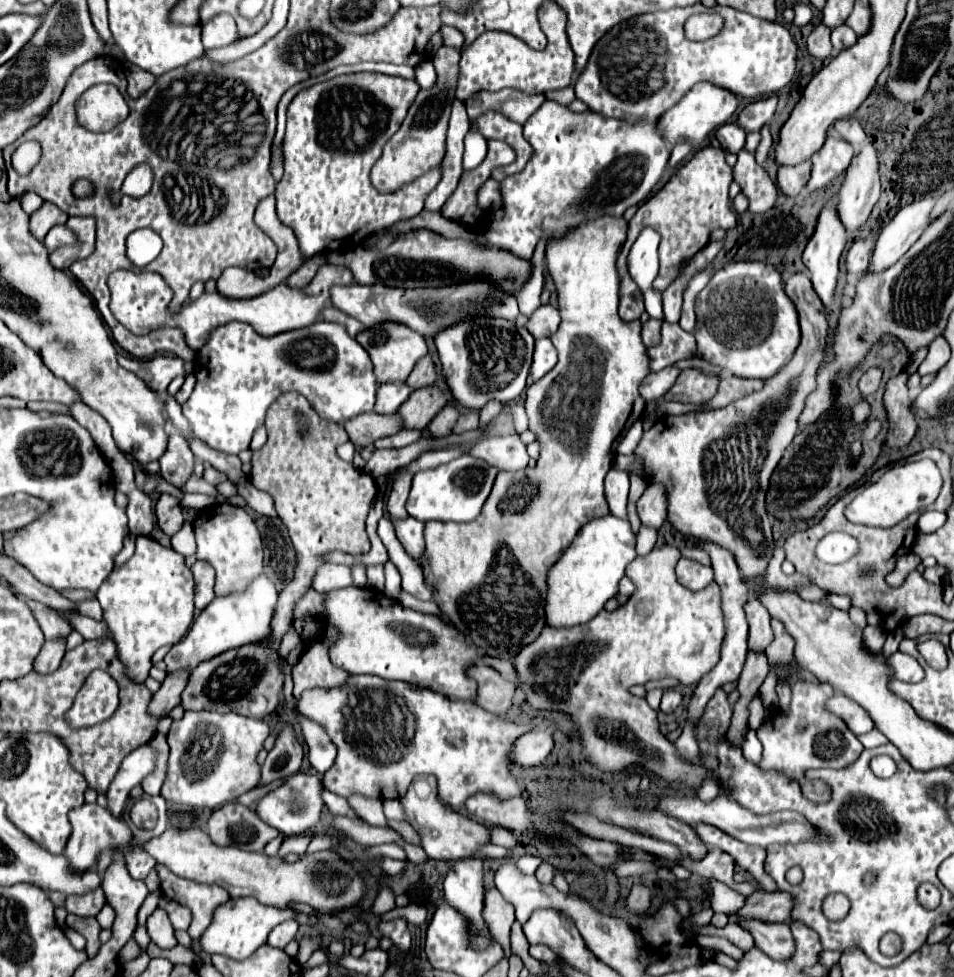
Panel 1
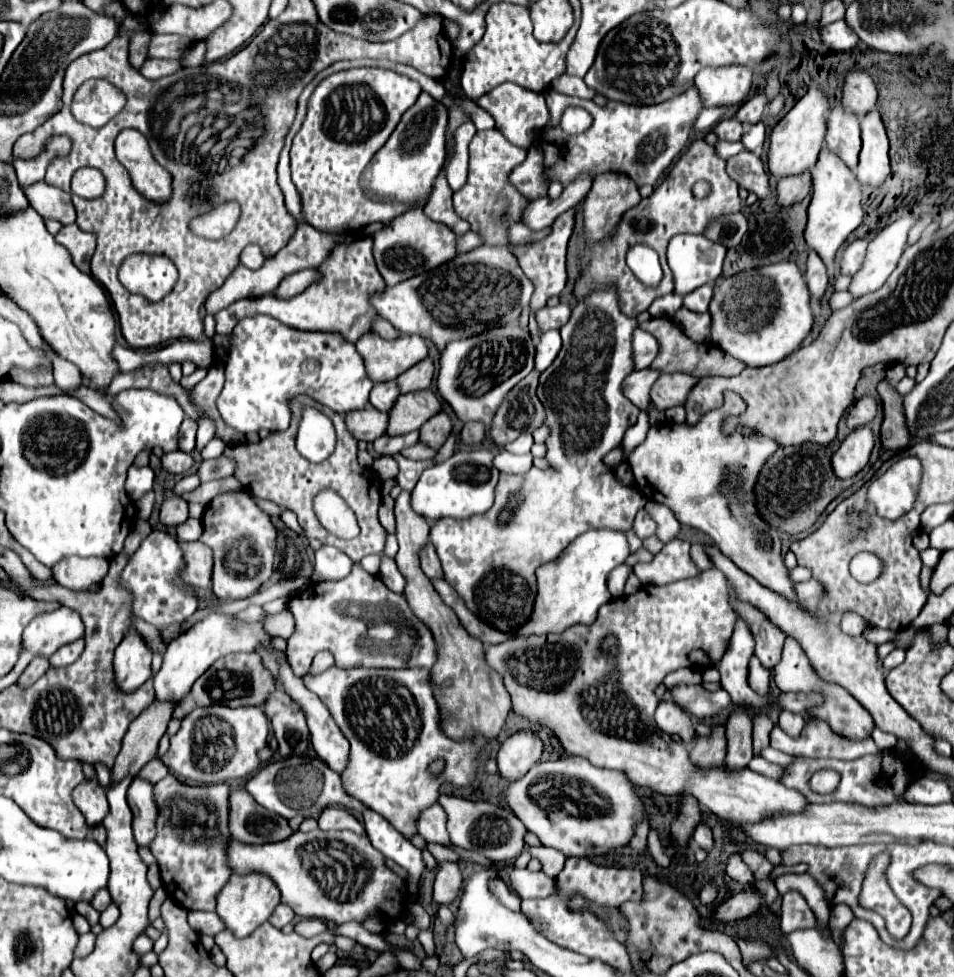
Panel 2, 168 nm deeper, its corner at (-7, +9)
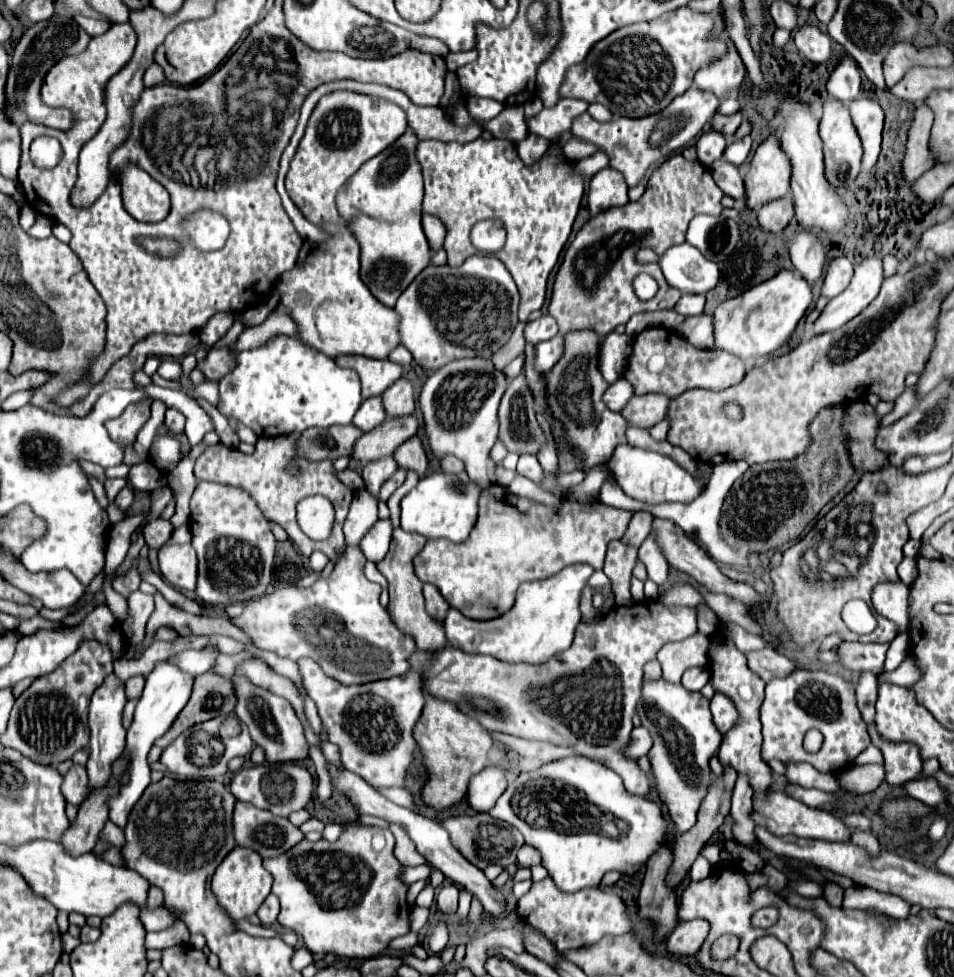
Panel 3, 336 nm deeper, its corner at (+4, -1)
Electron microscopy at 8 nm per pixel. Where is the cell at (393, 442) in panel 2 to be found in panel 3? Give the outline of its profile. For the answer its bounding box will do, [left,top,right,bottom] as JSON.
[363,457,397,497]

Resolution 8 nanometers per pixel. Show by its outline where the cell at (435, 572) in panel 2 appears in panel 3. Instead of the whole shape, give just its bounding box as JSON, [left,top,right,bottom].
[423,583,449,621]

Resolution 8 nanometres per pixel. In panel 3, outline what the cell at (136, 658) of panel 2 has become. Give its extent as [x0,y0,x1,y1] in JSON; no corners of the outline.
[87,673,127,789]

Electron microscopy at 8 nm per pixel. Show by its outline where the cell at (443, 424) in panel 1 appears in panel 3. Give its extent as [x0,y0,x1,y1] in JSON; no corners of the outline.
[395,435,429,477]

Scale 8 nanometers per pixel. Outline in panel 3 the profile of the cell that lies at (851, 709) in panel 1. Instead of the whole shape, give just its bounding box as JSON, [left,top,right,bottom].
[711,693,739,733]

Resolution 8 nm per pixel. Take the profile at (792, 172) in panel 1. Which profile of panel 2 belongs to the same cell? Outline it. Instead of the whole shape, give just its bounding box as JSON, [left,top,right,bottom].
[776,171,810,207]

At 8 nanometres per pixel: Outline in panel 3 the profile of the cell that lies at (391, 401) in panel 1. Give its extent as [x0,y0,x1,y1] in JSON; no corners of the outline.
[353,395,385,431]

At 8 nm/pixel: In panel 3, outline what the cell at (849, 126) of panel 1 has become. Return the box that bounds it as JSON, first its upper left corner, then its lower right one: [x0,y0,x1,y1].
[827,55,861,103]

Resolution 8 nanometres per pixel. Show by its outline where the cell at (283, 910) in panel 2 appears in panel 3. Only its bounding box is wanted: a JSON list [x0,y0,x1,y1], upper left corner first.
[257,893,279,927]

